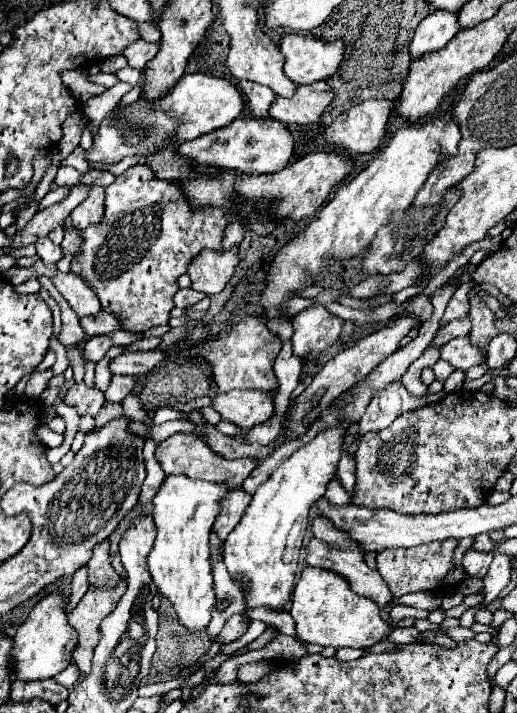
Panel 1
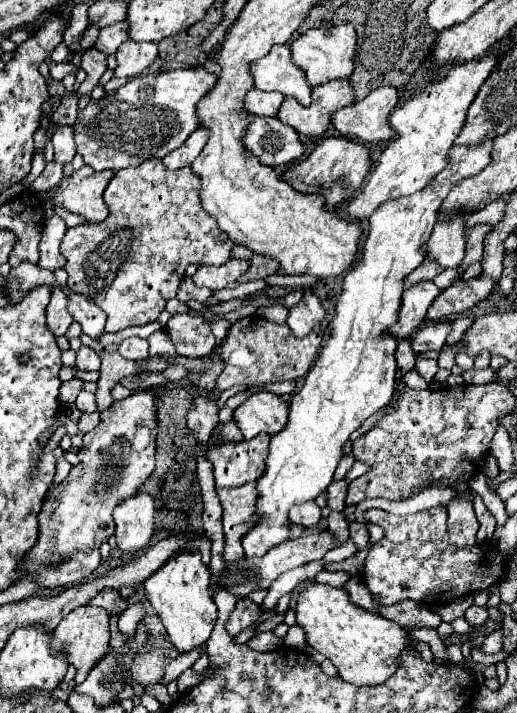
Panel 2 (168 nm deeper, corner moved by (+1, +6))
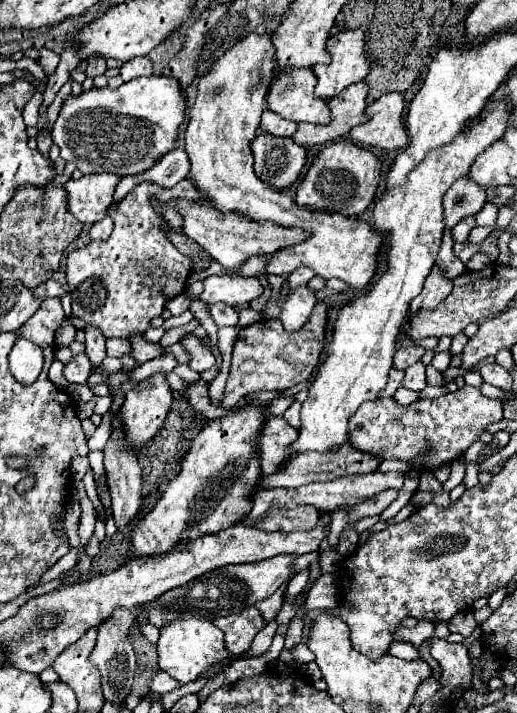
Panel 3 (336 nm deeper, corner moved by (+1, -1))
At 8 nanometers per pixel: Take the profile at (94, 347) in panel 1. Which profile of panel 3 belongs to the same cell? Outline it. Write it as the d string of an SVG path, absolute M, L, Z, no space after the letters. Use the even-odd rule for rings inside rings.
M81 353L81 355L75 355L67 365L65 365L65 371L63 371L63 375L65 375L65 379L69 381L69 383L85 383L87 381L87 377L91 375L91 361L87 359L87 355L85 353Z

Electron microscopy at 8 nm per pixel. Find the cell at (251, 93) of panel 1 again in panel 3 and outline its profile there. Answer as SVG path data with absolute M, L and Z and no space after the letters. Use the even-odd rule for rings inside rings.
M265 109L261 115L261 129L271 133L271 135L281 135L281 137L291 137L297 131L297 125L289 119L283 119L279 113Z

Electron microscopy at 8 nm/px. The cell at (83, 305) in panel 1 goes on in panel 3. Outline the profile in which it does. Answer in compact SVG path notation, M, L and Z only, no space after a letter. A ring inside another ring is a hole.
M85 327L85 347L87 347L87 357L93 363L93 369L97 369L101 365L101 361L105 359L105 337L101 335L99 327Z

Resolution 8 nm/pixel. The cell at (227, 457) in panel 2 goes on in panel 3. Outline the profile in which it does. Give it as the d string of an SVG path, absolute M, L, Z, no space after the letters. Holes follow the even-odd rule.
M351 443L343 447L343 451L335 451L335 455L319 455L317 451L295 455L293 459L287 459L281 469L277 469L271 475L261 475L259 477L259 487L301 487L313 481L333 481L337 477L347 477L347 475L363 475L363 473L373 473L379 467L379 459L371 459L371 455L363 455L361 451L355 451Z

